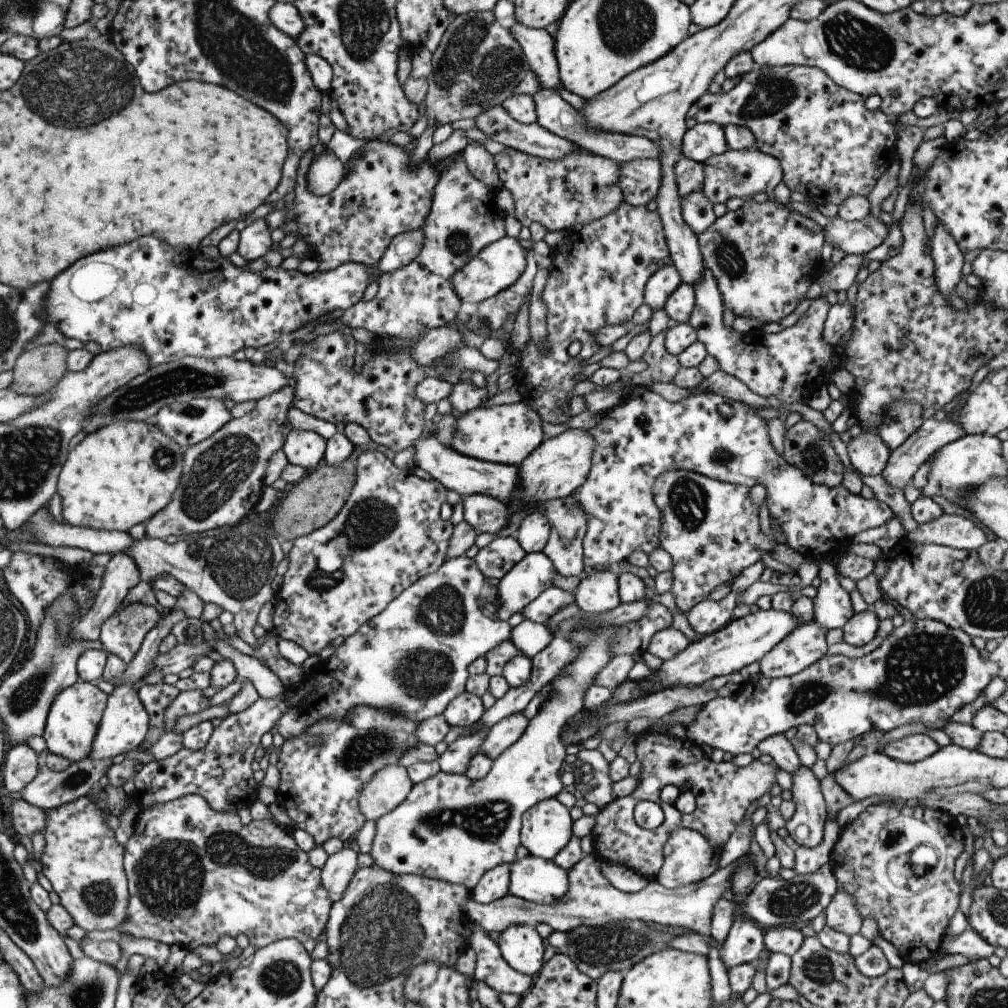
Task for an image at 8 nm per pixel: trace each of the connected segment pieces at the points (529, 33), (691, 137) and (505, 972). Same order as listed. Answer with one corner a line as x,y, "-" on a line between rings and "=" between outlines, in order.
517,22
511,26
509,32
521,47
528,62
528,68
539,83
539,89
551,89
557,92
559,87
563,87
558,77
558,64
554,55
554,38
545,29
530,29
=
696,122
692,128
685,129
681,137
681,155
701,163
726,148
723,129
715,123
=
470,924
472,934
467,941
476,956
473,980
485,982
498,993
511,993
522,997
531,984
531,976
514,971
500,955
497,943
486,936
478,925

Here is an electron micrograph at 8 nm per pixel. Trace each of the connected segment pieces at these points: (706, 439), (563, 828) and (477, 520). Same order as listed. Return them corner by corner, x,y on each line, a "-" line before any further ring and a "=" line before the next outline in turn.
630,387
628,395
619,403
612,406
610,409
601,413
599,422
593,427
586,430
594,440
594,447
590,458
589,472
585,480
572,492
574,499
580,504
581,510
585,515
586,531
582,540
582,564
591,566
595,569
607,568
613,562
619,560
626,560
629,553
633,550
641,550
645,554
649,554
659,544
658,532
661,526
659,509
654,505
652,499
651,485
654,480
665,471
677,471
683,469
684,471
691,471
699,473
704,477
731,485
743,485
748,489
754,484
761,484
766,490
765,502
768,510
768,515
777,521
777,530
785,537
785,542
795,552
798,552
805,559
813,562
821,562
833,560
834,556
841,555
845,552
846,546
850,543
850,538
855,536
858,532
866,531
867,529
877,528
885,524
892,516
891,509
885,503
875,499
865,499
857,494
850,493
843,485
839,484
834,487
826,487
824,484
817,484
811,482
805,474
801,472
796,466
790,465
781,455
779,455
767,437
767,425
763,422
760,414
757,414
753,408
745,405
741,401
731,400
719,394
710,393
708,391
700,393
690,393
689,396
678,400
676,403
665,401
659,394
651,391
650,388
645,387
=
555,797
536,802
521,815
520,818
520,845
528,850
529,855
551,860
571,838
572,820
569,811
=
485,494
464,496
462,499
462,520
477,533
496,533
507,525
509,514
506,506

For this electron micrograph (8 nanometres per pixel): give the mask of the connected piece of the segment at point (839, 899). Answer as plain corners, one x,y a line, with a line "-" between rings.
836,891
824,908
825,925
848,937
857,934
861,924
854,901
845,891

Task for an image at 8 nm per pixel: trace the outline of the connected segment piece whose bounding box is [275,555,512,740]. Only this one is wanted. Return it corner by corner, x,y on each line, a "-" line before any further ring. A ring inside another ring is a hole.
459,555
449,557
435,572
422,576
405,588
379,614
366,620
352,635
346,636
328,658
308,668
305,678
312,679
310,691
301,702
291,703
291,707
287,707
277,720
275,728
279,739
294,739
317,721
341,719
359,705
380,711
389,710
417,724
441,715
450,700
464,691
465,681
470,675
467,672
469,663
510,638
512,628
507,621
500,621
484,609
481,591
486,584
488,582
475,561

